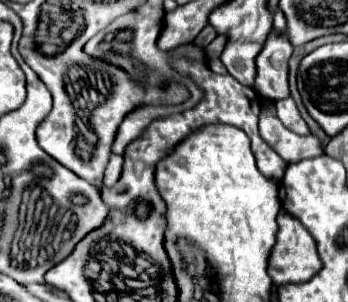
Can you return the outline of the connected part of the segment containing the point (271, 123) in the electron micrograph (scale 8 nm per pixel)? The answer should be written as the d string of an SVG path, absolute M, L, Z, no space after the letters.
M269 99L259 115L259 133L265 139L265 143L283 157L285 163L296 163L301 159L319 157L325 153L319 137L311 133L301 137L289 131L276 115L275 101Z

